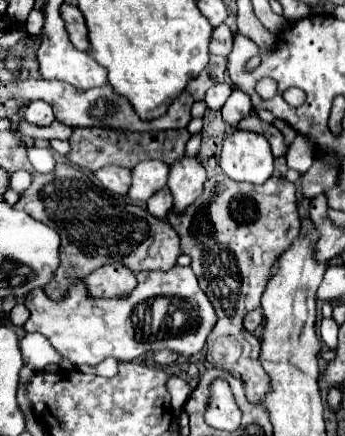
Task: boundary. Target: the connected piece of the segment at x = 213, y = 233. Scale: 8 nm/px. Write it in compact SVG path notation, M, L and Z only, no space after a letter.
M285 157L275 159L275 171L263 185L237 183L227 175L207 179L203 195L183 213L169 213L169 223L181 237L181 249L191 257L191 269L199 279L219 317L207 337L207 361L213 367L239 373L249 403L263 403L271 391L271 379L259 363L261 341L243 327L243 317L259 307L259 299L269 281L269 269L277 255L287 251L299 237L301 219L297 213L295 185L285 179Z

